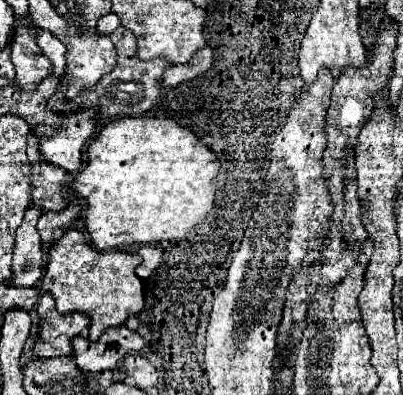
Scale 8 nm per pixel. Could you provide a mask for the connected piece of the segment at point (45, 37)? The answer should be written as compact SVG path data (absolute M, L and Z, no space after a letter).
M38 30L36 34L36 44L42 48L44 56L48 56L54 64L54 76L60 76L64 72L64 62L66 62L66 46L56 40L48 30Z

